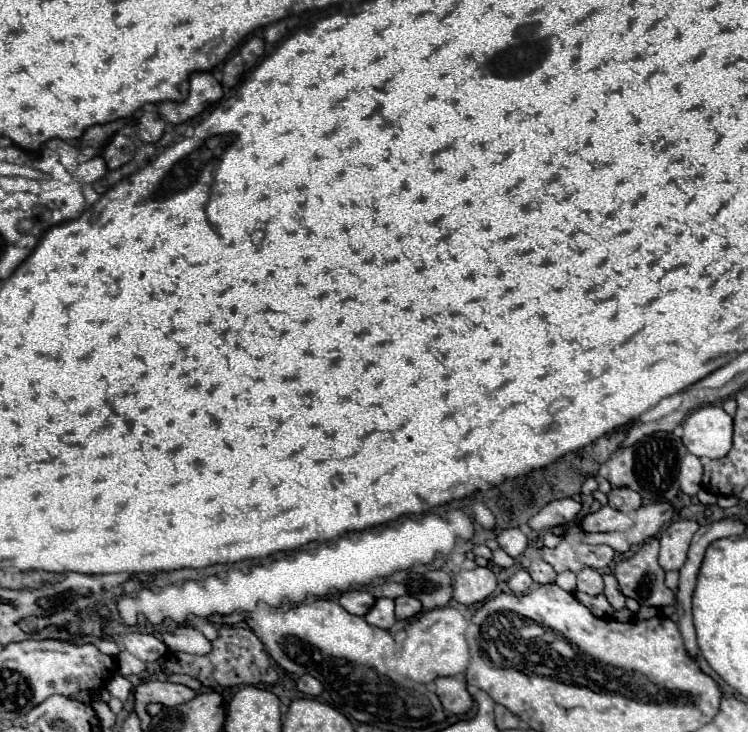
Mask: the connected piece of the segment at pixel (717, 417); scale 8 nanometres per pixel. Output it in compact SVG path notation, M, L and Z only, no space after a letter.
M718 405L694 409L682 427L682 443L696 457L722 459L732 447L732 417Z

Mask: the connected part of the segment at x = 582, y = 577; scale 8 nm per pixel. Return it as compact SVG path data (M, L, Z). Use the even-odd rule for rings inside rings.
M584 567L578 573L578 591L584 591L588 595L602 595L604 593L604 583L602 583L602 575L596 569Z

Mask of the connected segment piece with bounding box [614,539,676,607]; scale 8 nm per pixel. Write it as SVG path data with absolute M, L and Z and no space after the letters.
M650 539L634 557L620 561L614 569L624 597L632 597L646 607L666 607L676 599L664 583L666 571L658 565L658 549L658 539Z

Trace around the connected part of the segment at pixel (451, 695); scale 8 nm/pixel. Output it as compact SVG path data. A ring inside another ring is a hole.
M442 677L436 679L436 693L446 711L454 715L464 715L474 707L474 699L466 691L464 683L458 677Z

